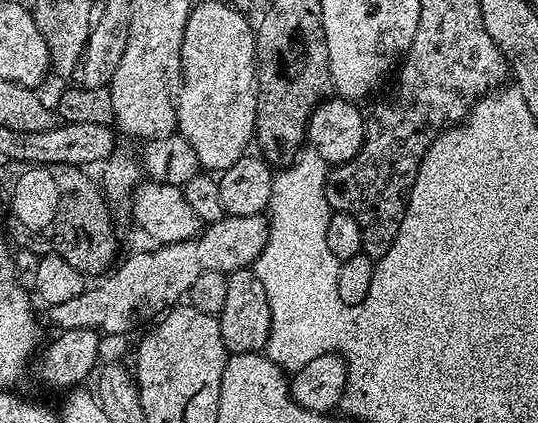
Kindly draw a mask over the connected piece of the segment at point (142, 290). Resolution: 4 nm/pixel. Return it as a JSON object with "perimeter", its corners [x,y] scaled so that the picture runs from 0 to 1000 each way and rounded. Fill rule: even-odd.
{"perimeter":[[[489,506],[472,511],[431,513],[418,508],[401,525],[388,527],[361,563],[346,570],[303,574],[288,584],[283,596],[257,596],[238,608],[227,624],[214,631],[208,645],[180,650],[149,697],[139,707],[119,709],[87,730],[95,761],[110,783],[186,778],[193,790],[227,790],[238,775],[238,752],[249,733],[275,719],[286,728],[309,728],[336,712],[349,693],[359,664],[381,643],[413,643],[426,648],[431,641],[459,636],[470,626],[483,596],[489,593],[502,558],[500,518]]]}

